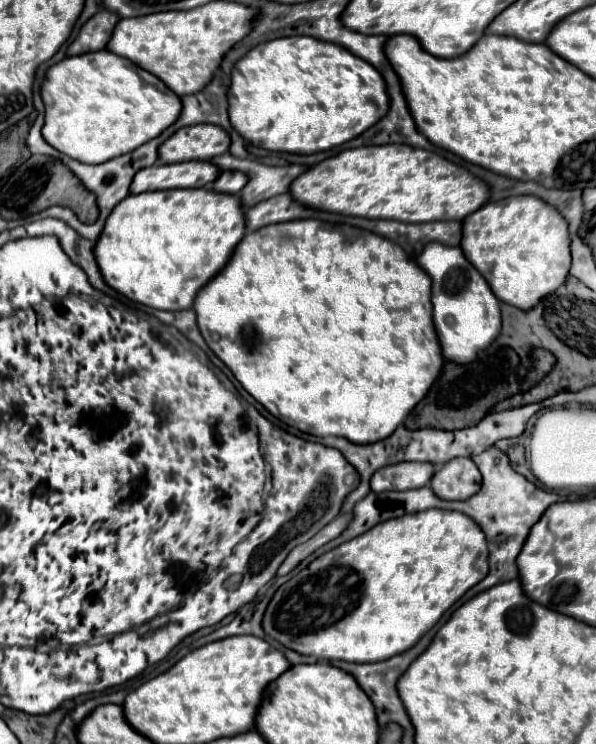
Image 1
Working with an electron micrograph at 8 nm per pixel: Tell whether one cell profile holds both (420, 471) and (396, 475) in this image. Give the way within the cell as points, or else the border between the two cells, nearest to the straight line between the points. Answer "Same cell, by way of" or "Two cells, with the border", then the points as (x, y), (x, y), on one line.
Same cell, by way of (408, 471)

